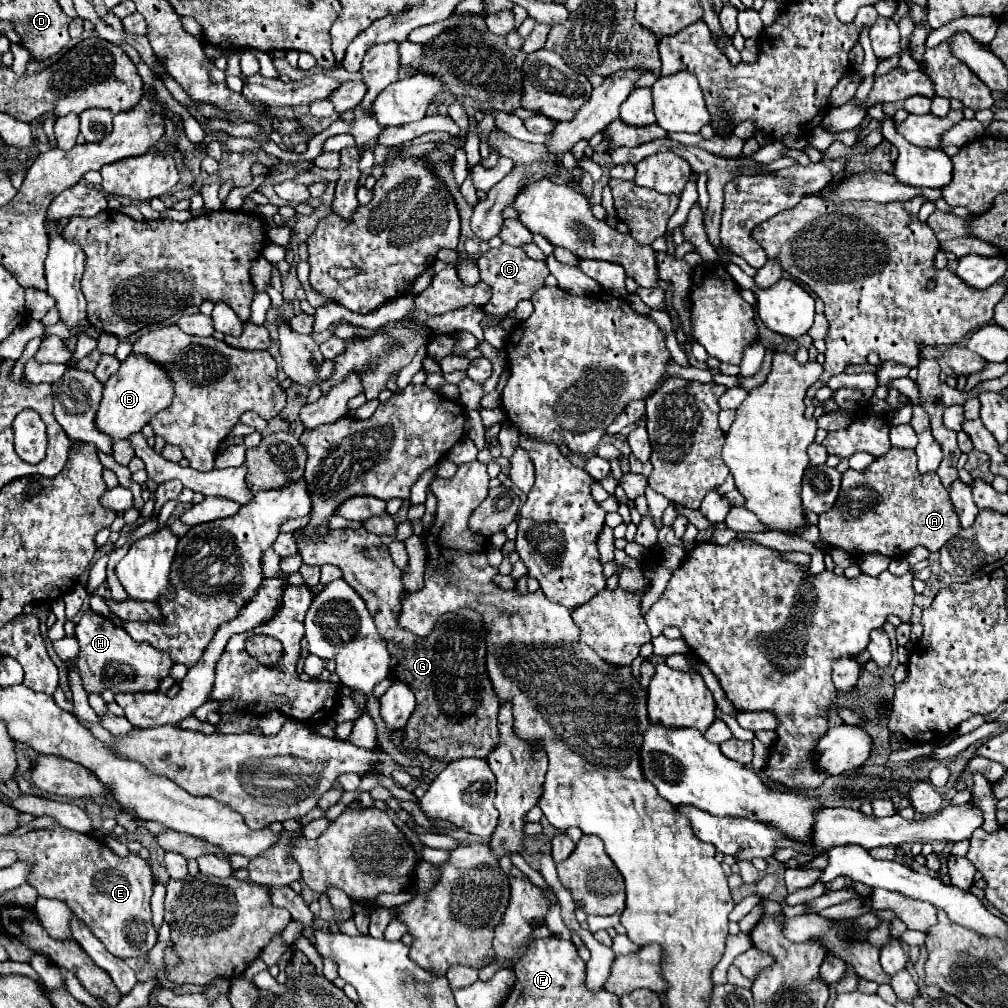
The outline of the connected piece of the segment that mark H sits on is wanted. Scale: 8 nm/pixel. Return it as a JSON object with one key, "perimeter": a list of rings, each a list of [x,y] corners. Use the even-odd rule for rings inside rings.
{"perimeter":[[[84,612],[82,620],[78,622],[76,626],[76,638],[80,642],[80,656],[76,660],[76,666],[80,670],[80,676],[82,676],[82,684],[86,688],[86,692],[102,692],[102,690],[112,690],[114,694],[116,692],[136,692],[136,690],[158,690],[160,682],[170,674],[170,668],[172,668],[172,658],[168,658],[168,654],[164,654],[162,650],[156,650],[152,648],[148,642],[136,642],[132,640],[124,628],[118,628],[112,624],[110,618],[104,618],[104,616],[98,616],[94,612]]]}

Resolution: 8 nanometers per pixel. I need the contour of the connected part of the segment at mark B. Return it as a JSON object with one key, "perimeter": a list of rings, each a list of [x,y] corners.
{"perimeter":[[[132,352],[120,364],[118,372],[112,374],[104,384],[104,396],[96,418],[98,430],[112,438],[128,438],[130,434],[142,430],[142,426],[148,424],[156,412],[164,410],[172,402],[172,398],[174,386],[172,380],[168,378],[168,372],[148,356]]]}

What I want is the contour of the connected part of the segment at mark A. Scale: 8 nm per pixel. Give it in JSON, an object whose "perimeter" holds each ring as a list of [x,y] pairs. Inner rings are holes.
{"perimeter":[[[890,448],[884,458],[876,458],[868,468],[846,470],[834,508],[820,514],[820,536],[852,556],[878,552],[898,558],[916,546],[938,552],[960,532],[960,522],[938,474],[920,474],[916,462],[914,450]]]}

